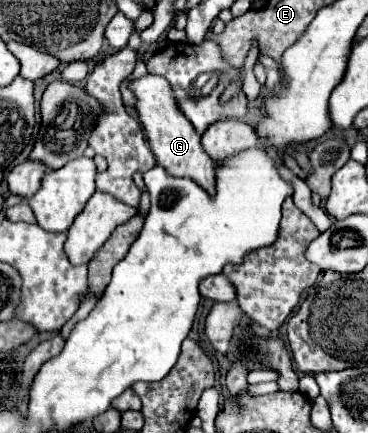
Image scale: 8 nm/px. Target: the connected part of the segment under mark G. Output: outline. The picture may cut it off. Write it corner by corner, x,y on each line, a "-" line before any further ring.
147,73
145,77
133,79
129,83
129,89
133,91
137,103
135,109
139,113
139,121
145,129
147,141
151,145
151,151
155,153
155,159
161,167
165,167
171,175
189,175
195,179
195,183
201,183
209,193
215,191
215,163
201,147
201,135
195,131
191,121
181,113
179,103
175,99
175,93
169,85
169,81
161,75

